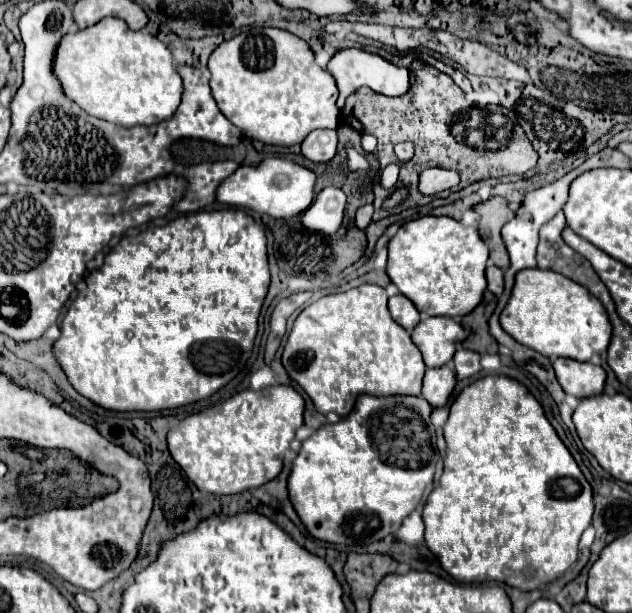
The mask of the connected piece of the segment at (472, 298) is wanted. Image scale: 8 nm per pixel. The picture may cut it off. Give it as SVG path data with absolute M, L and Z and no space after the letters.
M421 216L403 224L397 234L389 240L389 262L387 274L391 282L399 288L403 296L413 300L417 310L427 316L465 316L469 314L483 298L487 288L485 268L489 260L489 248L479 236L477 228L463 226L461 222L449 216Z

